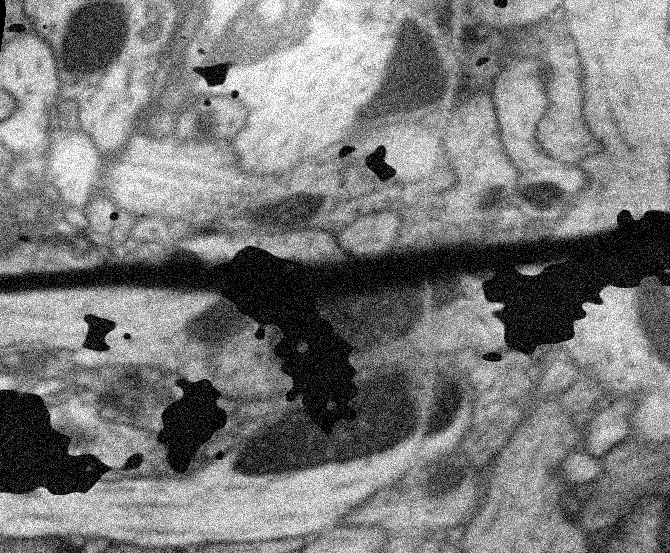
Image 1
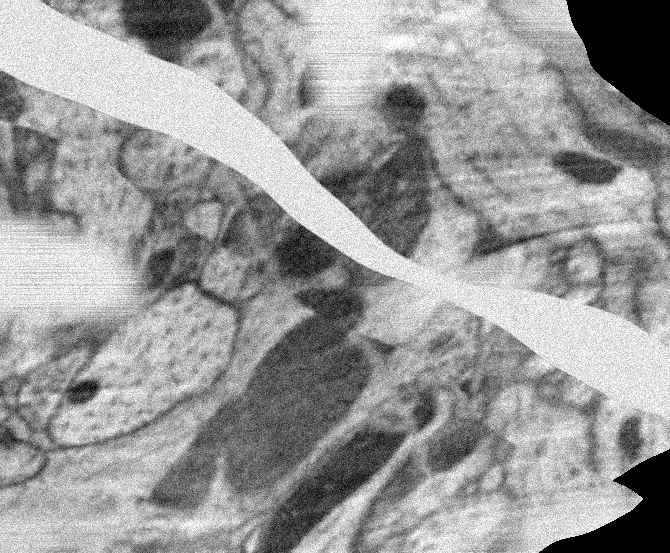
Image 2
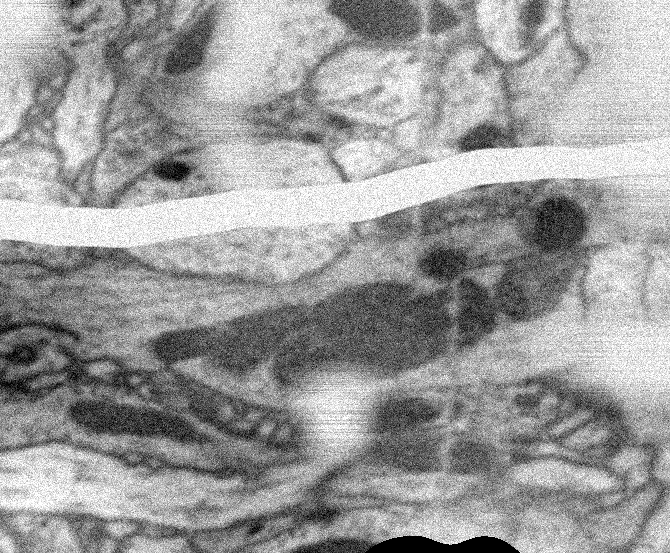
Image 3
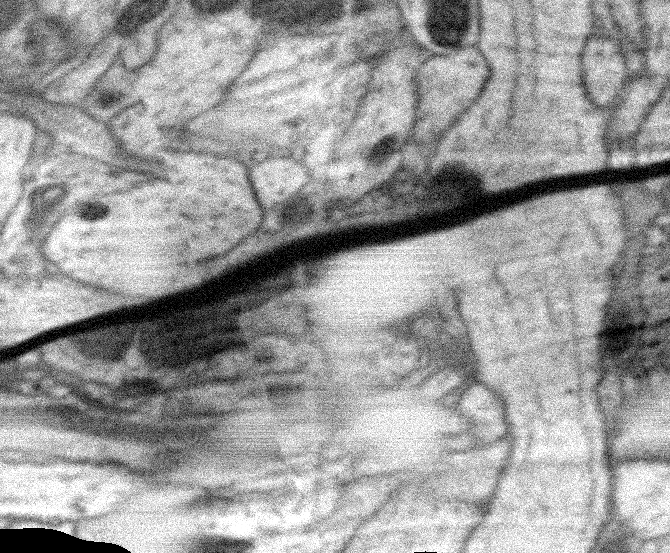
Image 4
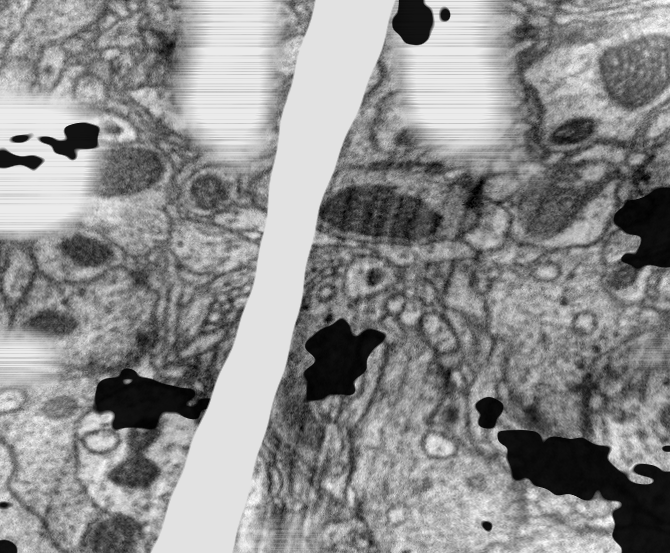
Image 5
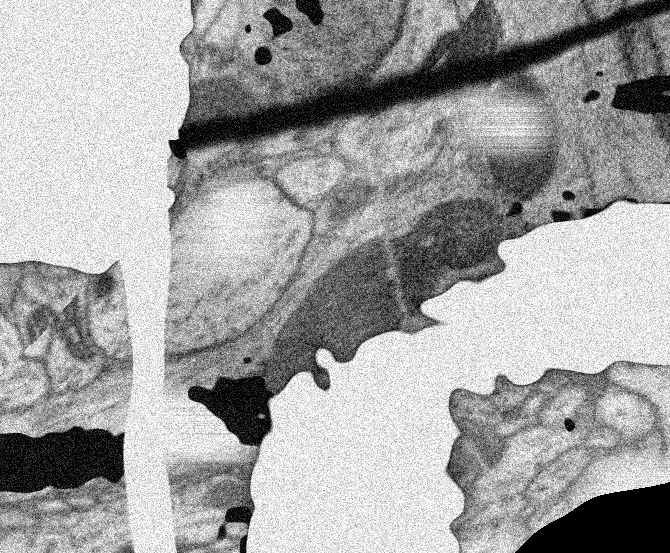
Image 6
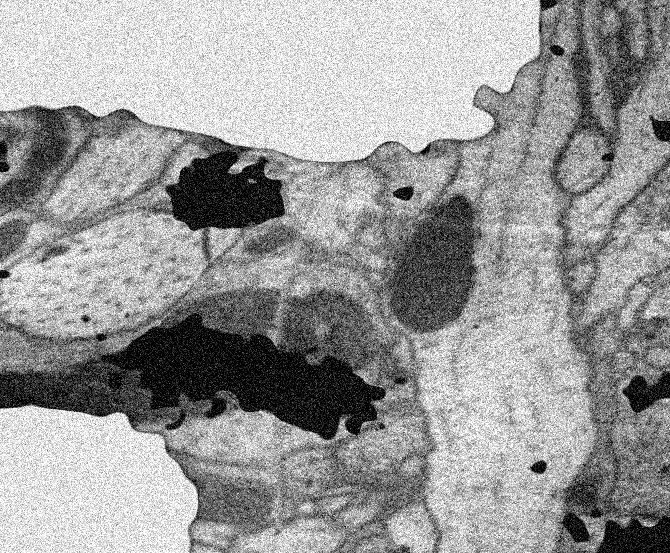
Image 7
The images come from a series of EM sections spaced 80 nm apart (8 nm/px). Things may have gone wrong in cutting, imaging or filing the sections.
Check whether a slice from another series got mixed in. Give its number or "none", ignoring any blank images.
5

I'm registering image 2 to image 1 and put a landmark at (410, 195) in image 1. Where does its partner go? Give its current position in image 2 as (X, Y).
(213, 178)

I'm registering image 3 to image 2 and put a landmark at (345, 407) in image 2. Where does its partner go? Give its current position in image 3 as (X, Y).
(414, 361)

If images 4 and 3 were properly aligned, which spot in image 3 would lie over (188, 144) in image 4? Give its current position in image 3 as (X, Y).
(269, 133)

